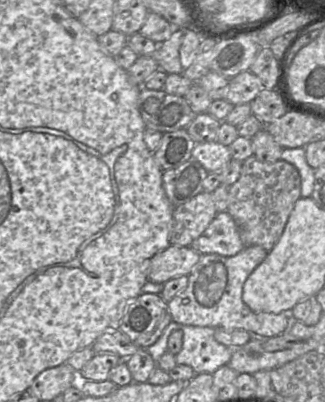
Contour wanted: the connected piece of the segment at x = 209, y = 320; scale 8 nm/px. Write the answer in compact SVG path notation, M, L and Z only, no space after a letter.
M257 245L245 246L234 256L202 254L188 275L186 288L168 302L172 320L182 325L245 330L253 338L270 338L285 332L291 324L289 313L253 312L242 300L246 279L266 255L267 251Z

